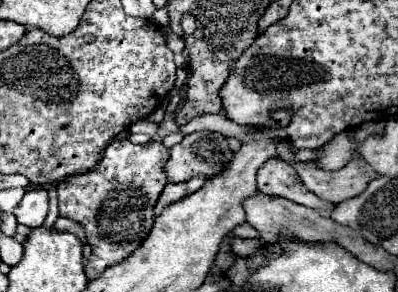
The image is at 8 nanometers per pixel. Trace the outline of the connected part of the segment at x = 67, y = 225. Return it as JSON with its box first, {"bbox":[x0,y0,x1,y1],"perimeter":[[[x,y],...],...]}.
{"bbox":[55,217,87,243],"perimeter":[[[59,217],[57,223],[55,223],[55,227],[63,229],[63,231],[69,231],[69,233],[75,233],[83,243],[87,243],[85,231],[83,231],[83,227],[81,227],[77,221],[71,221],[71,219],[65,219],[65,217]]]}

